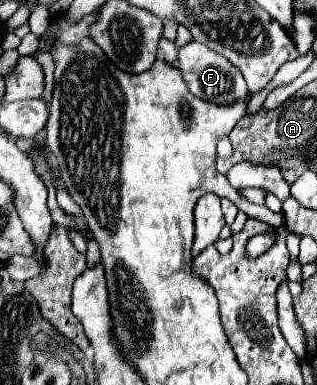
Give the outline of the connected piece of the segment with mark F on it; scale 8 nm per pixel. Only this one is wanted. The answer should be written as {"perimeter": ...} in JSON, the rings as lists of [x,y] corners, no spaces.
{"perimeter":[[[189,42],[183,48],[179,48],[179,68],[189,90],[201,100],[209,100],[213,104],[231,104],[235,100],[245,100],[249,96],[243,74],[237,70],[237,82],[235,82],[233,80],[235,66],[225,56],[209,50],[201,42]]]}

